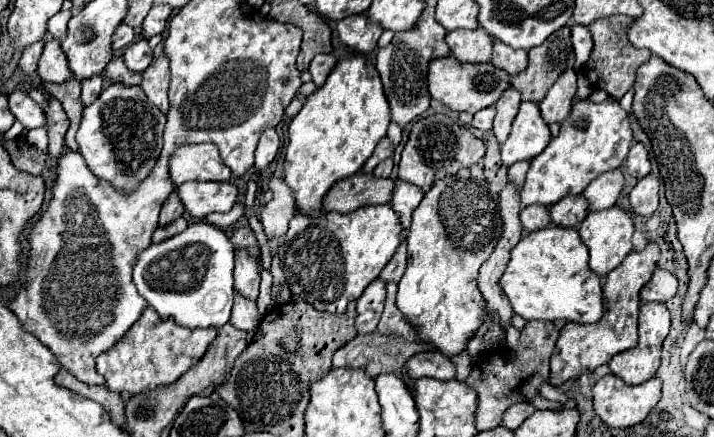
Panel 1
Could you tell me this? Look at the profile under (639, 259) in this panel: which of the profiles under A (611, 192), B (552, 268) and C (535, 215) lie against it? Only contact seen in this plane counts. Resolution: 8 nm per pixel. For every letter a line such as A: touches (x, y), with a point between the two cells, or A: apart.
A: apart
B: touches (602, 313)
C: apart

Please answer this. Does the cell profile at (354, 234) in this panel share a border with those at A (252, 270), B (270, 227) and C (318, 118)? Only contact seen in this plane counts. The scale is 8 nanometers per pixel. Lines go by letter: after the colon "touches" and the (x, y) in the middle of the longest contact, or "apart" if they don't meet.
A: apart
B: touches (288, 225)
C: touches (309, 214)

